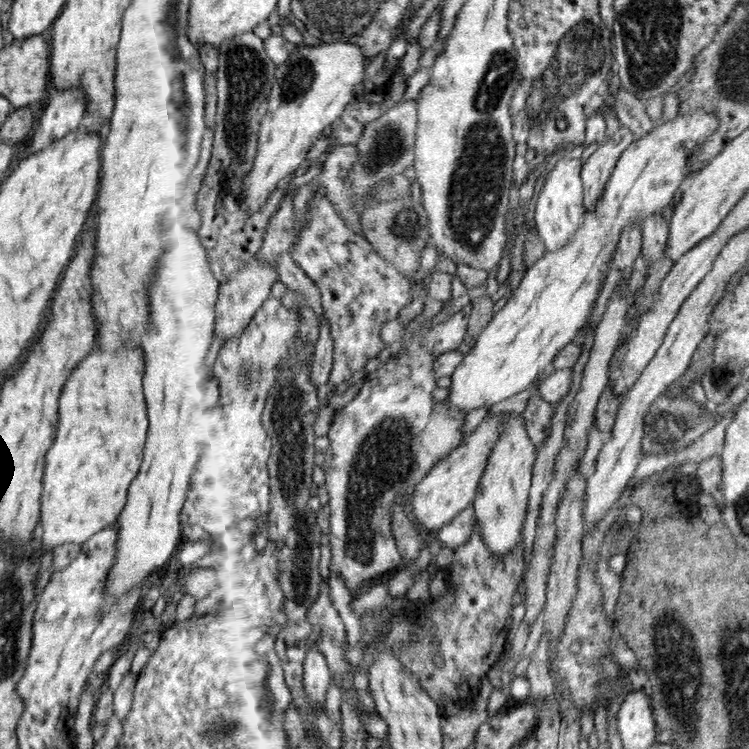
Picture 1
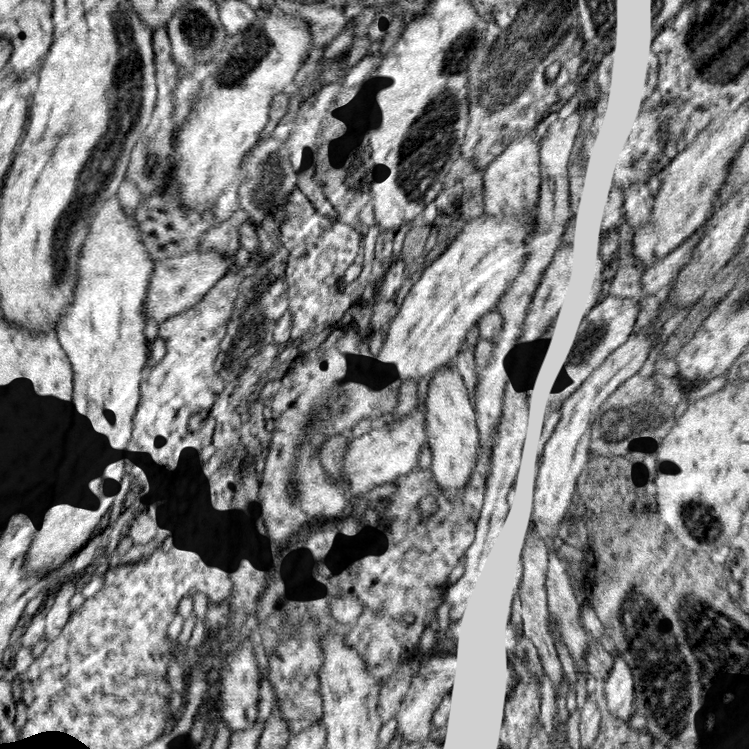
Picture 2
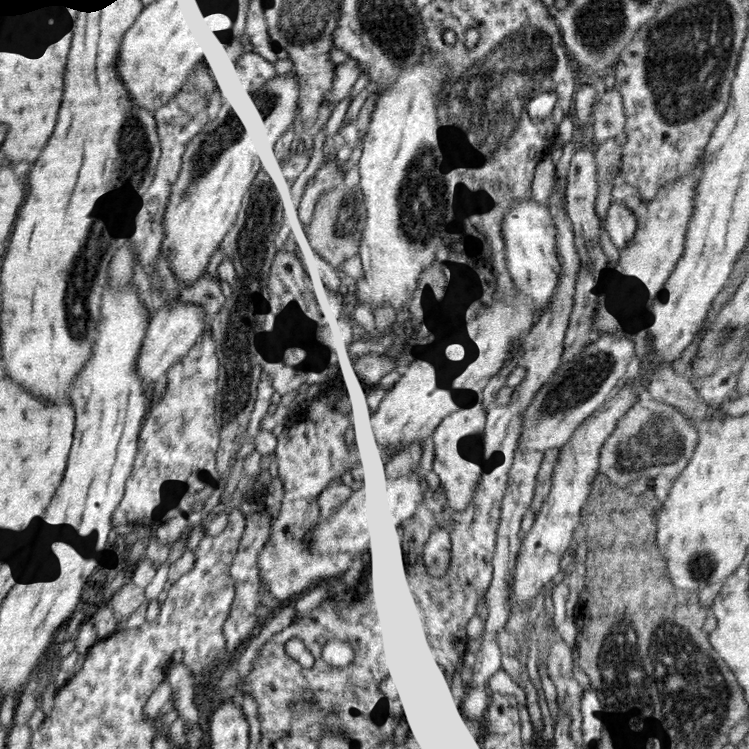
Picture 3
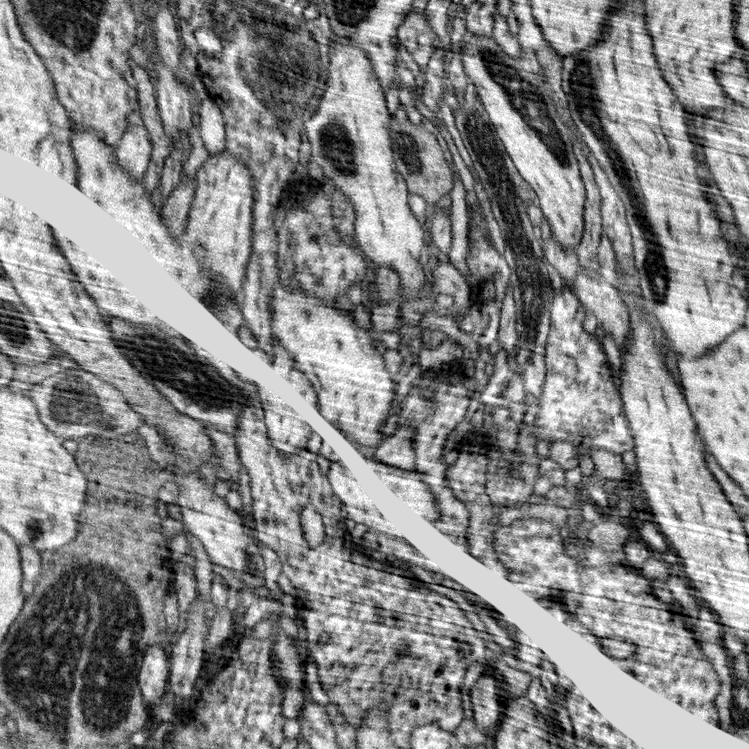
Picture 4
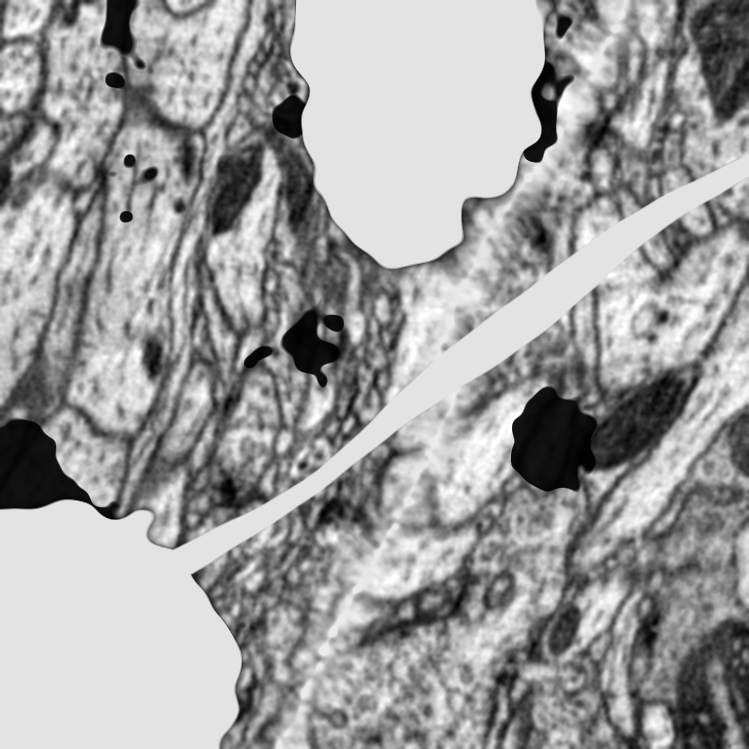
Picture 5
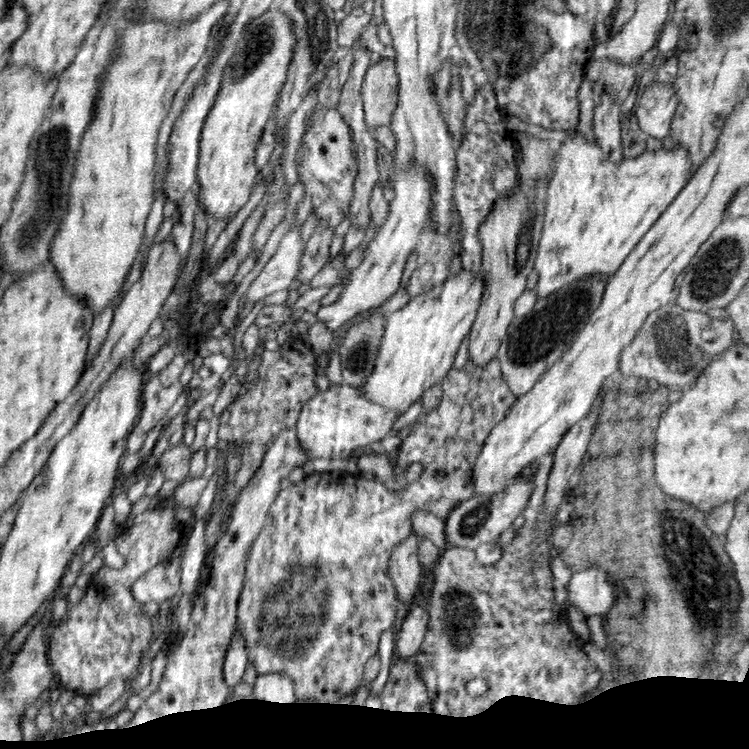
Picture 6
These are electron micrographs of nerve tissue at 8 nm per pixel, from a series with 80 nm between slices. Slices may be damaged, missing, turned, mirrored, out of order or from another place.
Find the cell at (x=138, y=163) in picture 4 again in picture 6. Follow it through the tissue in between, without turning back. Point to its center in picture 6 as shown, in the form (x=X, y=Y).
(x=658, y=105)

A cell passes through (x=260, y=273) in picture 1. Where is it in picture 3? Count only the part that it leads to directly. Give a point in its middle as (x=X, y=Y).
(x=175, y=330)

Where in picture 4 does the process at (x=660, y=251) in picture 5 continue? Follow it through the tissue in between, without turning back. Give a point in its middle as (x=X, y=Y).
(x=175, y=211)

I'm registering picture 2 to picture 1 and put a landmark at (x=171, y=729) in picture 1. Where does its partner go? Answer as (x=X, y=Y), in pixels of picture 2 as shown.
(x=90, y=668)

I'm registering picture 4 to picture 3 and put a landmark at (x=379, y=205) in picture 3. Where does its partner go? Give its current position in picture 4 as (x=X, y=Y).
(x=381, y=150)

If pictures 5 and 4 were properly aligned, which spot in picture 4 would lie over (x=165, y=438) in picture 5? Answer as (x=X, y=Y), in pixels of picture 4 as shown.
(x=652, y=368)

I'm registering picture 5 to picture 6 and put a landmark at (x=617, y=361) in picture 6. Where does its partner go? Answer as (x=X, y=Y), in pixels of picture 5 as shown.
(x=697, y=468)

